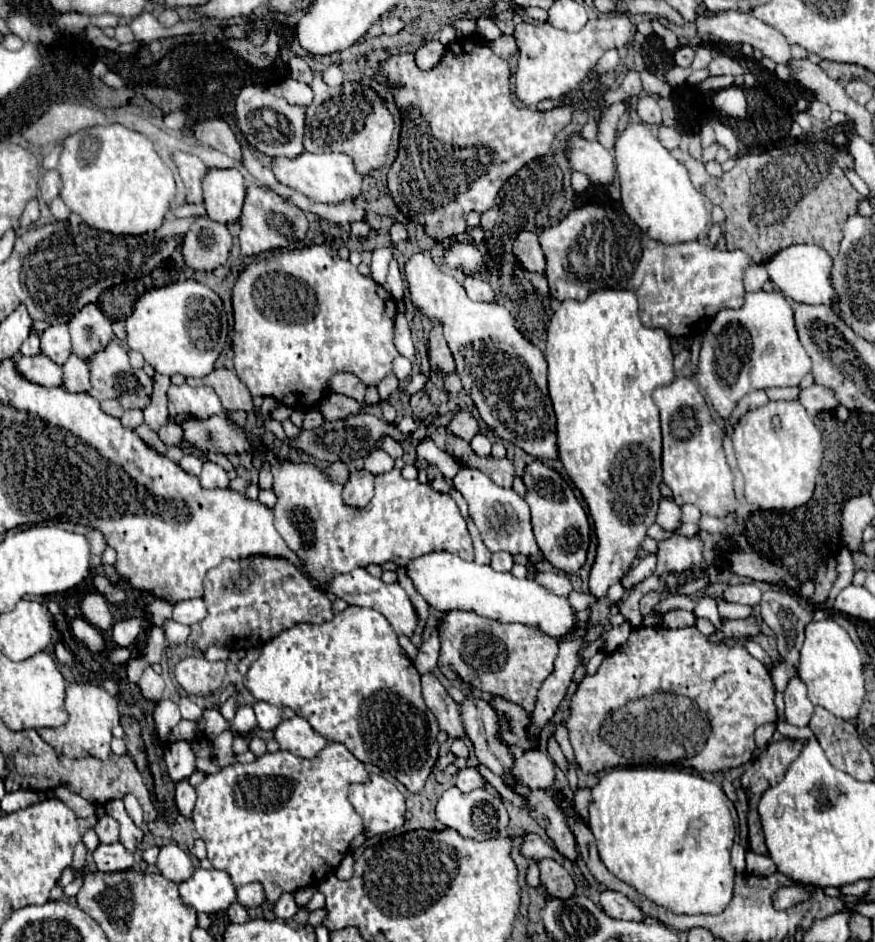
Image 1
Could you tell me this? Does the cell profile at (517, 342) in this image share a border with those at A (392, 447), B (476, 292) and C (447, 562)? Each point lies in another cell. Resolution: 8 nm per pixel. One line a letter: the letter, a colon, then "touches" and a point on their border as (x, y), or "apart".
A: apart
B: touches (469, 296)
C: apart

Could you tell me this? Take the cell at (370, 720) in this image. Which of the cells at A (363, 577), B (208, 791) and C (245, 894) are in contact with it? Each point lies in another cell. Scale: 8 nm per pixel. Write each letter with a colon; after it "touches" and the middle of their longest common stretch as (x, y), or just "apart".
A: touches (379, 613)
B: touches (348, 750)
C: apart

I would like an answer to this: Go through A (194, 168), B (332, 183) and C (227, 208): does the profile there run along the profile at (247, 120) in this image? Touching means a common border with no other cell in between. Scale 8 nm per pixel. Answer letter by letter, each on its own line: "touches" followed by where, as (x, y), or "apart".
A: apart
B: touches (289, 158)
C: apart

